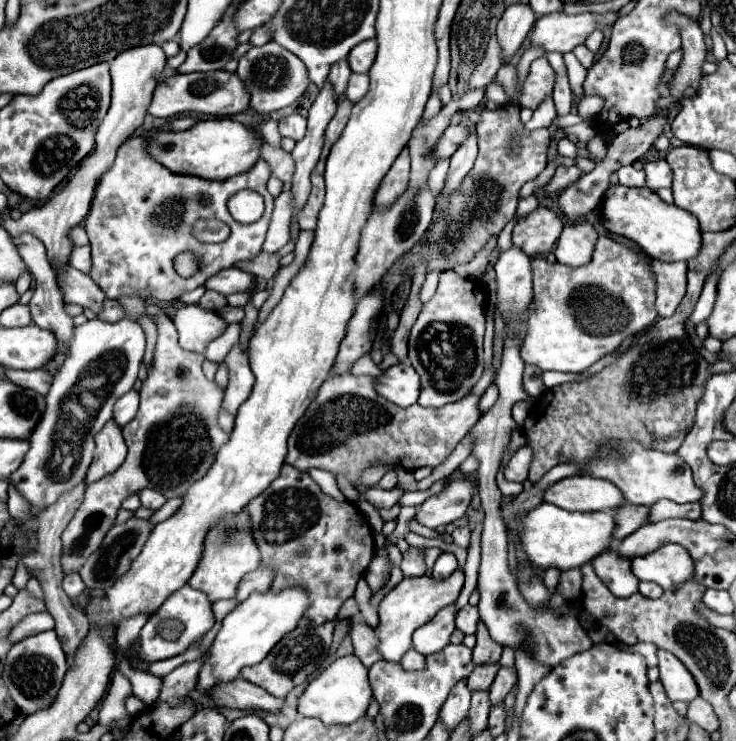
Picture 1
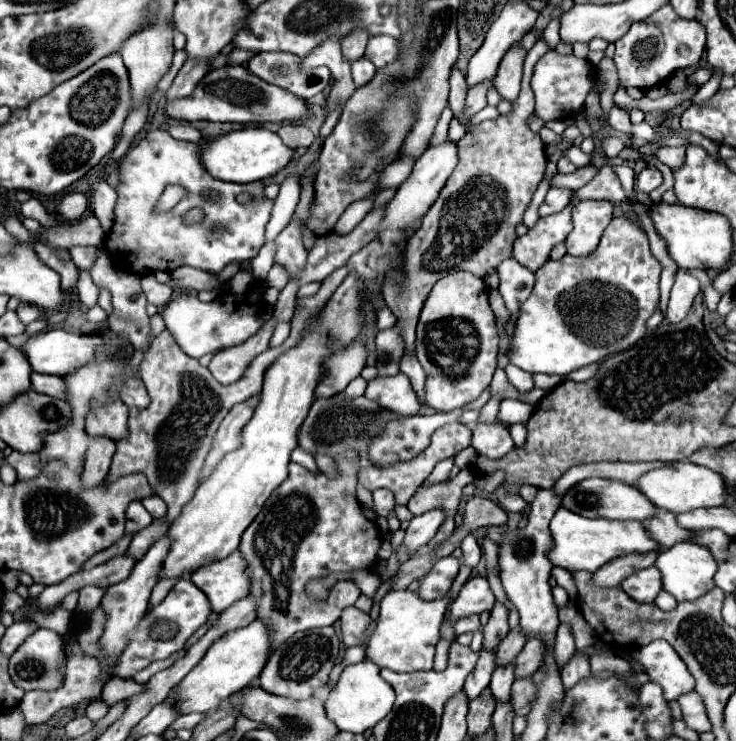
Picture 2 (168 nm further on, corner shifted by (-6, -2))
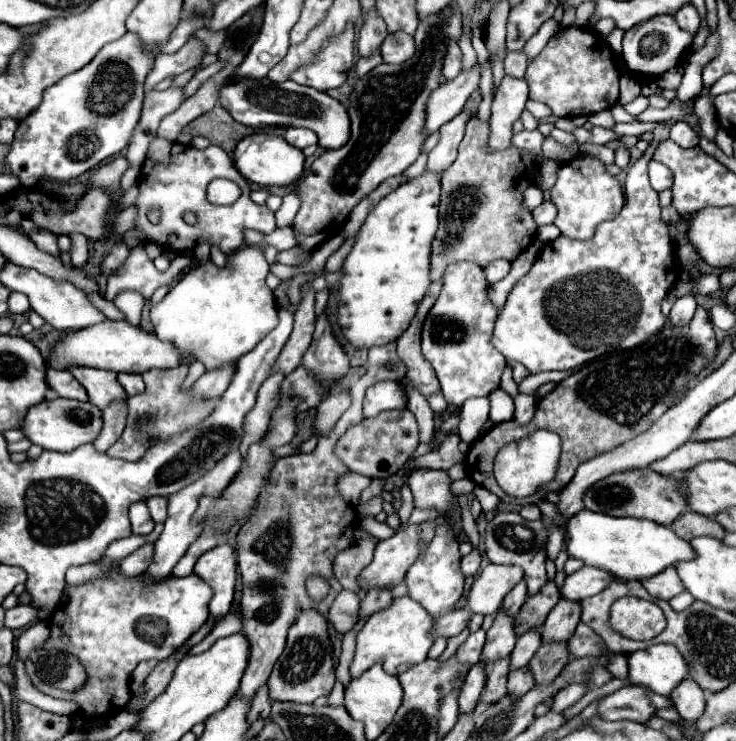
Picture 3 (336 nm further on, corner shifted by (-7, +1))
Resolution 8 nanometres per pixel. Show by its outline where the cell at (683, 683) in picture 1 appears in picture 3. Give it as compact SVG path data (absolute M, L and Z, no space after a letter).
M657 644L628 656L627 680L611 680L596 692L599 693L598 698L601 698L626 684L641 684L661 696L669 696L679 680L687 676L689 670L683 656L679 656L679 650L671 644Z

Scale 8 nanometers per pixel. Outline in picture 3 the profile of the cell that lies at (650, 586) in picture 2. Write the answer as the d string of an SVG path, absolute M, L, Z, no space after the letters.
M667 568L659 576L655 576L651 580L643 580L643 586L647 588L647 592L653 598L661 598L661 600L671 600L673 596L677 596L685 590L675 568Z

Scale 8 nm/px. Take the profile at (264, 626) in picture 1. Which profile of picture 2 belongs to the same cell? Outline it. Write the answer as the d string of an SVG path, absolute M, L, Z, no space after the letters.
M260 619L246 627L228 631L228 635L222 635L210 645L200 663L170 691L170 695L174 695L180 715L210 713L218 709L232 693L248 687L260 675L270 655L272 655L270 627L262 625Z

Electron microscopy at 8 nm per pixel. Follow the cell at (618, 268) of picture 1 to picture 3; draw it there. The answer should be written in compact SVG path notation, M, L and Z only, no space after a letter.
M653 140L643 156L627 170L625 206L619 216L599 224L591 240L567 240L565 236L559 236L545 244L527 276L513 286L505 306L497 312L491 344L507 360L521 362L529 374L547 370L577 370L601 354L637 348L653 334L661 332L667 320L661 314L661 300L677 284L681 264L669 236L669 226L661 220L657 192L651 188L647 178L647 164L657 144L659 142Z

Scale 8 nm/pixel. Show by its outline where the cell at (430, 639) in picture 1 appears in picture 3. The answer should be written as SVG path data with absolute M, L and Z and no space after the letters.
M489 564L483 572L475 578L475 584L469 592L467 606L475 614L495 614L511 588L521 582L523 570L517 566L495 566Z

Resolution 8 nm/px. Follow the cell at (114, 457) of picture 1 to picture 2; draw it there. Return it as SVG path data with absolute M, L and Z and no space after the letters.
M114 401L102 409L88 413L86 431L90 437L106 437L114 443L126 439L128 435L128 407L122 401Z

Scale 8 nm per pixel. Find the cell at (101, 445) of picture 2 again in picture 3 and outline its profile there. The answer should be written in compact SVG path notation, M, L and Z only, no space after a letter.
M111 404L103 410L103 430L99 438L93 442L93 446L99 452L107 452L123 434L123 428L127 424L127 404Z

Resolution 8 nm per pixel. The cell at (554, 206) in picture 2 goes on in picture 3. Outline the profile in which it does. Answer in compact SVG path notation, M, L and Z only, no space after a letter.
M543 202L541 206L537 206L535 210L531 210L537 226L545 226L545 224L553 224L555 216L557 216L557 210L551 202Z

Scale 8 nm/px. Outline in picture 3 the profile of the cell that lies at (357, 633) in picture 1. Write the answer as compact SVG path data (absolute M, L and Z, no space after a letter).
M341 590L329 608L329 622L337 632L345 634L353 628L359 616L359 596L351 590Z

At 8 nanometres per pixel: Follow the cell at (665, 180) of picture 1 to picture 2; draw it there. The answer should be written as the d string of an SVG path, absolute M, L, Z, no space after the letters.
M660 147L656 157L670 169L678 169L684 163L684 147Z

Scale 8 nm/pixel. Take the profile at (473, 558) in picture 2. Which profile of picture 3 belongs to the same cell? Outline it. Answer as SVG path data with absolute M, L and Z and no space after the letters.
M473 550L469 556L463 556L461 570L465 576L475 576L479 572L479 564L481 564L481 556L477 550Z

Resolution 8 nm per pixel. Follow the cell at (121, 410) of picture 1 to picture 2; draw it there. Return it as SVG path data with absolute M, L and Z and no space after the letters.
M132 377L132 379L126 383L126 391L122 393L122 401L124 401L128 407L138 407L138 409L148 407L150 397L148 397L148 391L146 391L144 383L142 383L140 379Z

